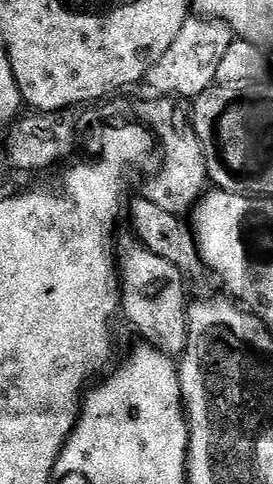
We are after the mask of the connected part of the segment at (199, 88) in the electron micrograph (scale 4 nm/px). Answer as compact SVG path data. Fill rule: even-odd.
M189 18L182 30L178 30L178 38L174 38L170 50L166 50L166 54L162 54L159 62L149 70L146 84L160 98L179 98L184 92L193 92L196 97L202 95L216 84L218 65L222 63L226 50L230 50L233 39L232 29L222 20Z

